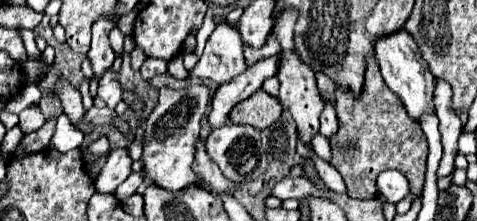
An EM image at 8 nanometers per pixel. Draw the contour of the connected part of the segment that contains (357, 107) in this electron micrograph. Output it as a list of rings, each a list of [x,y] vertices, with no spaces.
[[[369,54],[365,58],[365,62],[367,62],[365,86],[363,86],[361,94],[353,94],[351,90],[343,90],[343,88],[335,90],[335,110],[337,110],[339,128],[337,128],[337,134],[333,134],[329,138],[329,144],[331,144],[331,160],[329,162],[343,176],[343,182],[347,186],[347,194],[351,198],[377,198],[377,194],[379,194],[377,184],[375,184],[377,176],[389,168],[403,172],[403,176],[409,180],[411,194],[421,196],[421,188],[425,184],[427,138],[425,138],[421,126],[415,120],[409,120],[409,114],[405,112],[405,106],[401,104],[401,100],[397,96],[393,96],[393,92],[389,92],[389,88],[385,88],[385,82],[381,80],[375,58]]]

